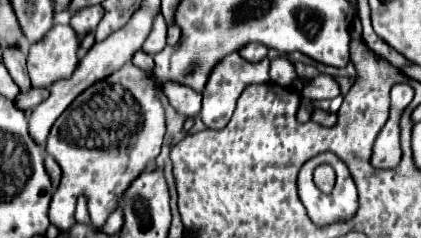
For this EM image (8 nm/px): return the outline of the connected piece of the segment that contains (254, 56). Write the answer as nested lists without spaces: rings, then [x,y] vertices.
[[[248,43],[242,49],[238,49],[238,55],[250,63],[256,63],[268,55],[268,47],[262,43]]]

